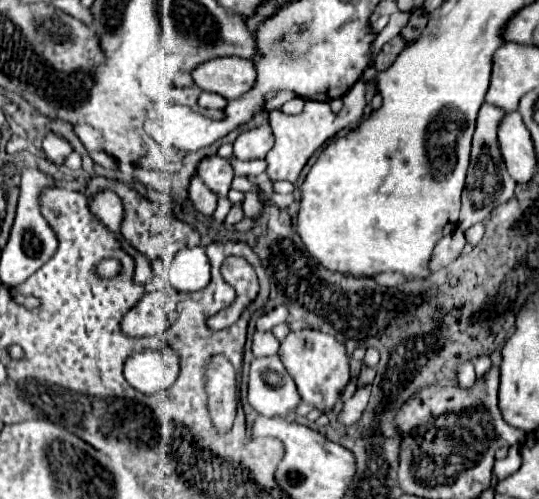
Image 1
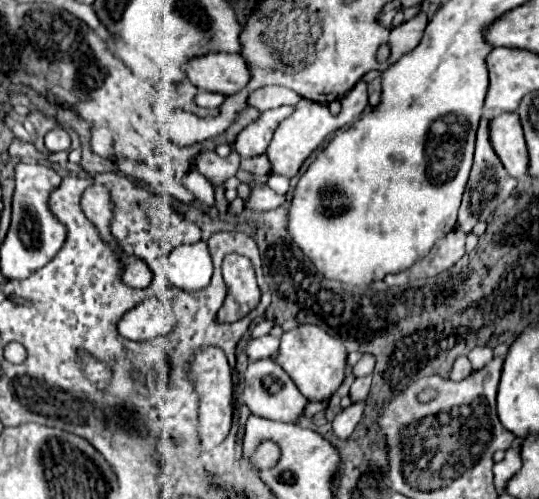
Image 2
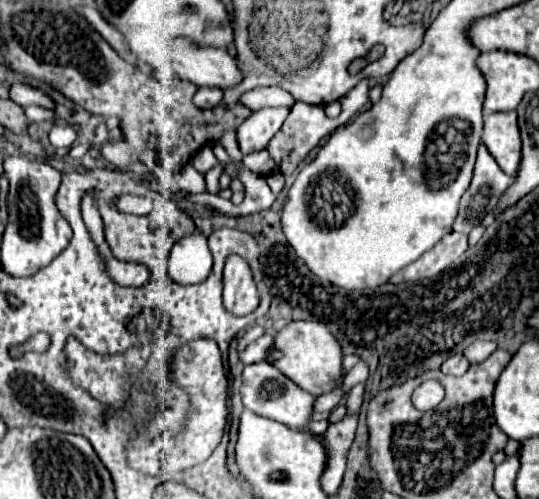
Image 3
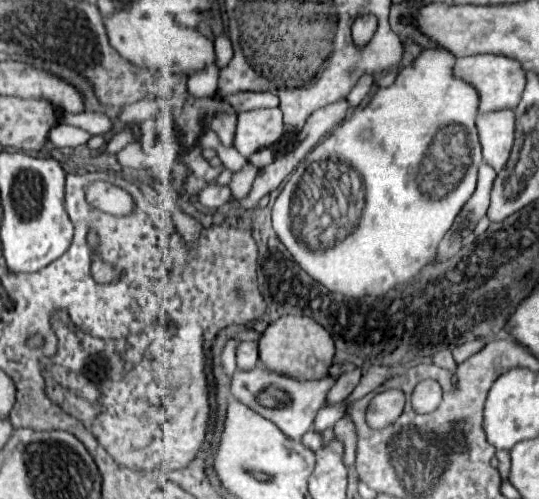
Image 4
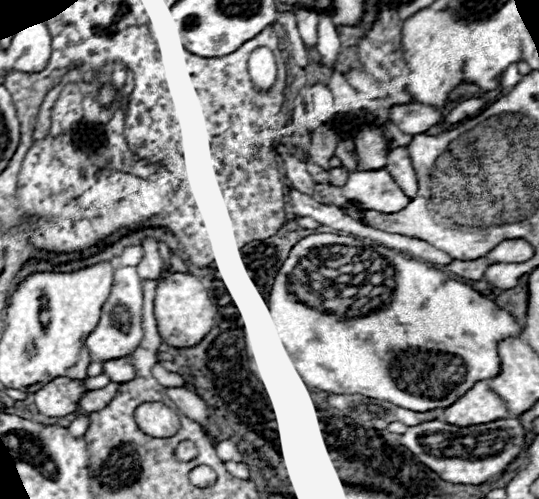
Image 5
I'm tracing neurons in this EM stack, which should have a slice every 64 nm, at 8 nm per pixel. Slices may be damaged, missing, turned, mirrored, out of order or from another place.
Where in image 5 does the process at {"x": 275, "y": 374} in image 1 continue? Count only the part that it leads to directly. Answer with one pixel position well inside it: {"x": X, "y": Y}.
{"x": 118, "y": 331}

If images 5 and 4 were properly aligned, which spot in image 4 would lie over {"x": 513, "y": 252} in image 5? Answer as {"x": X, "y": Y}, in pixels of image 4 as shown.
{"x": 365, "y": 36}

